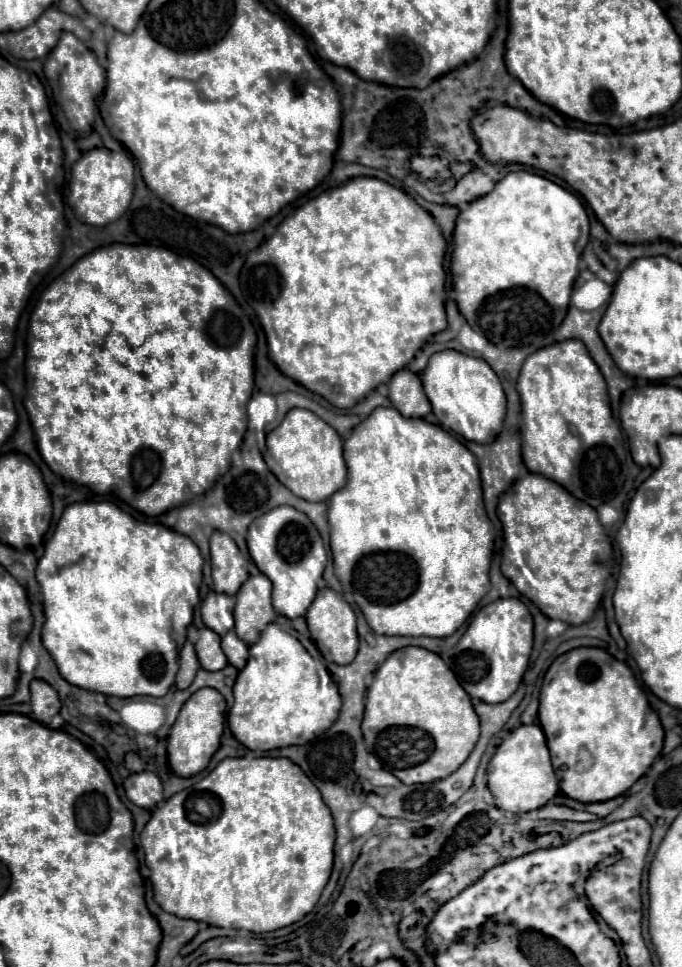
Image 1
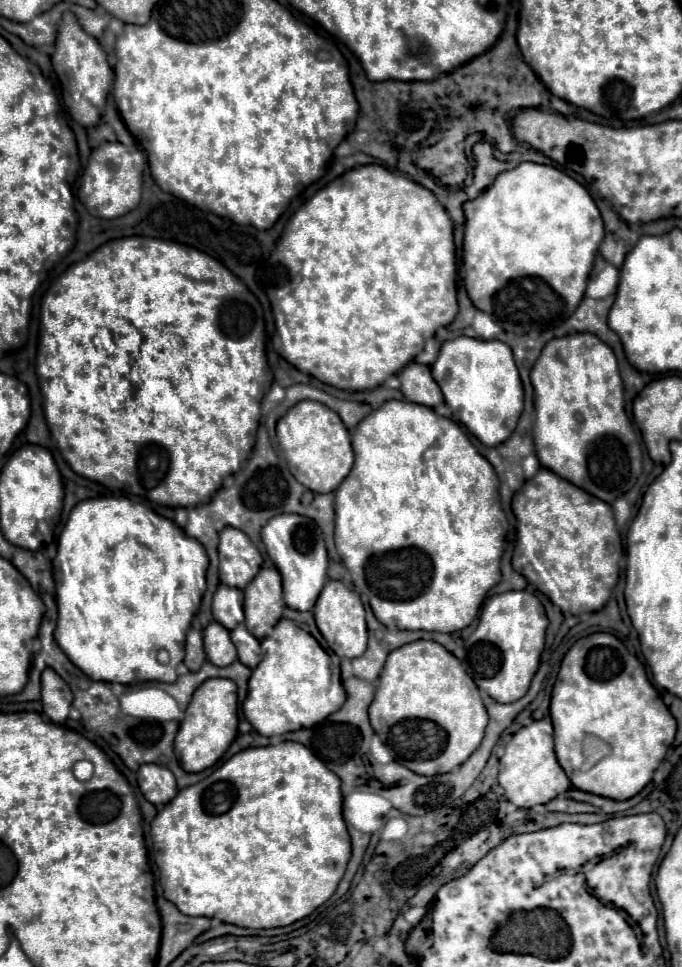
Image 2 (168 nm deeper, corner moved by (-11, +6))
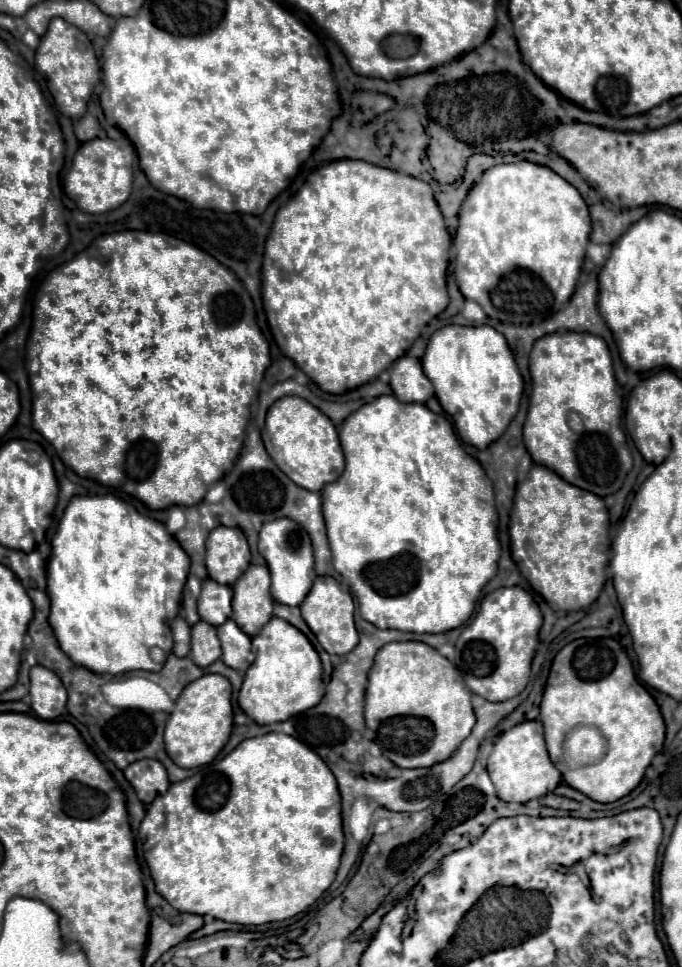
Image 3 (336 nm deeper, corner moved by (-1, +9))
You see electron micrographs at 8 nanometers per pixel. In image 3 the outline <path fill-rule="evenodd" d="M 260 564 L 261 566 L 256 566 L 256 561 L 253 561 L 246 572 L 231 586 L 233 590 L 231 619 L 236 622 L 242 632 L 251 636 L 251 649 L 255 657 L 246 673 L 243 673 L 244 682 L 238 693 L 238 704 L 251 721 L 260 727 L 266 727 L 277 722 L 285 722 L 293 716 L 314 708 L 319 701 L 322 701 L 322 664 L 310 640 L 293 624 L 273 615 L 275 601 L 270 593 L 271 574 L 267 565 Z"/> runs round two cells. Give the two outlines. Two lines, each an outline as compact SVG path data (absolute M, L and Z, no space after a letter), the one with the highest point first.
M253 561L246 572L232 585L231 619L246 635L254 637L273 617L275 606L271 596L271 574L267 565Z
M273 615L262 631L251 637L254 662L243 673L239 707L260 727L285 722L322 701L322 664L310 640L293 624Z

